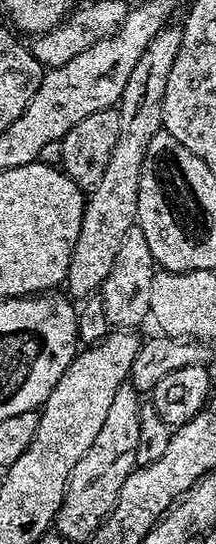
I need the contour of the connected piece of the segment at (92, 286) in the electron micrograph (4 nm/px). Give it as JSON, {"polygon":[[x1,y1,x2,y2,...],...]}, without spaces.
{"polygon":[[168,23,145,47,141,59,137,59,137,67,129,75,129,83,125,83,125,91,118,103,119,130,117,143,113,147,113,155,109,155,109,163,105,167,105,175,101,175,101,183,90,190,83,206,81,231,77,235,77,243,73,247,73,255,69,259,65,289,72,298,86,299,102,290,109,270,113,267,113,258,117,256,117,247,121,247,121,239,125,231,137,223,137,195,141,187,141,163,145,159,145,147,163,129,163,100,165,99,165,83,169,83,169,71,173,71,173,63,177,59,177,51,181,51,183,30,178,24]]}

